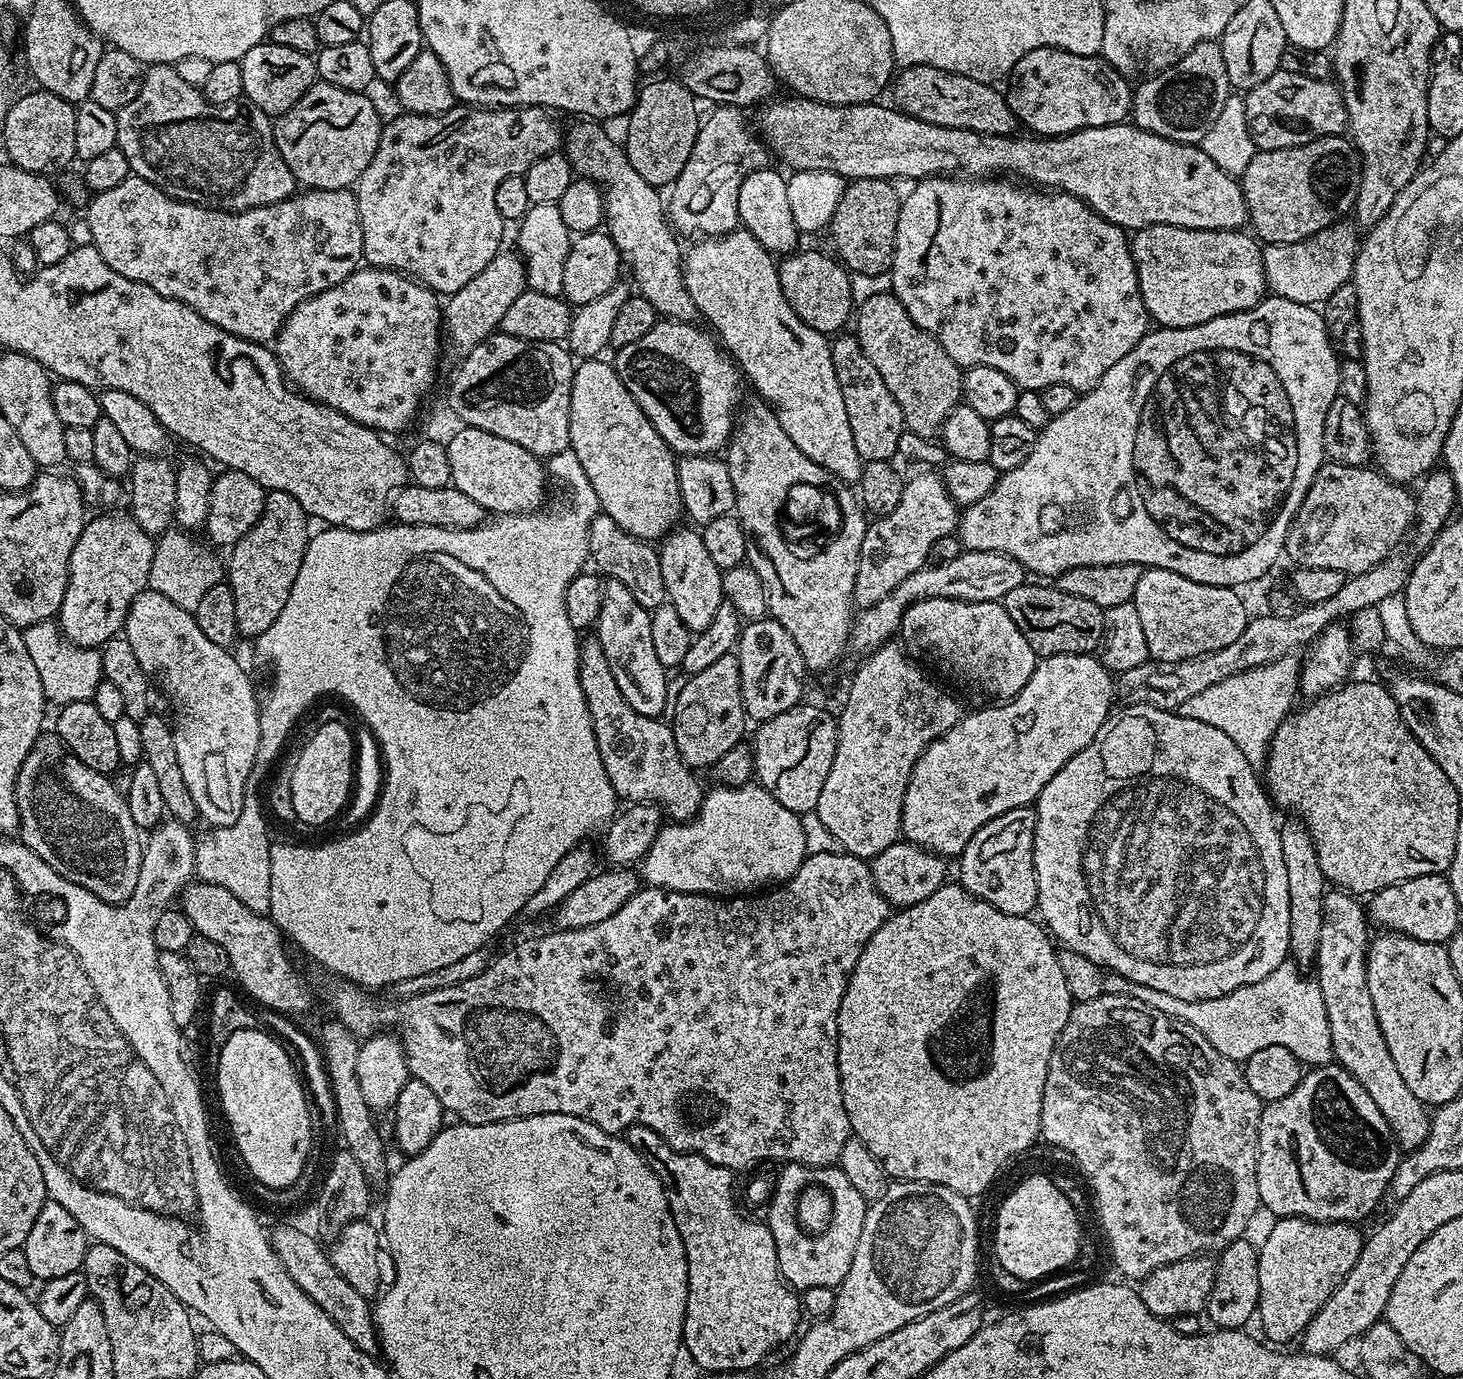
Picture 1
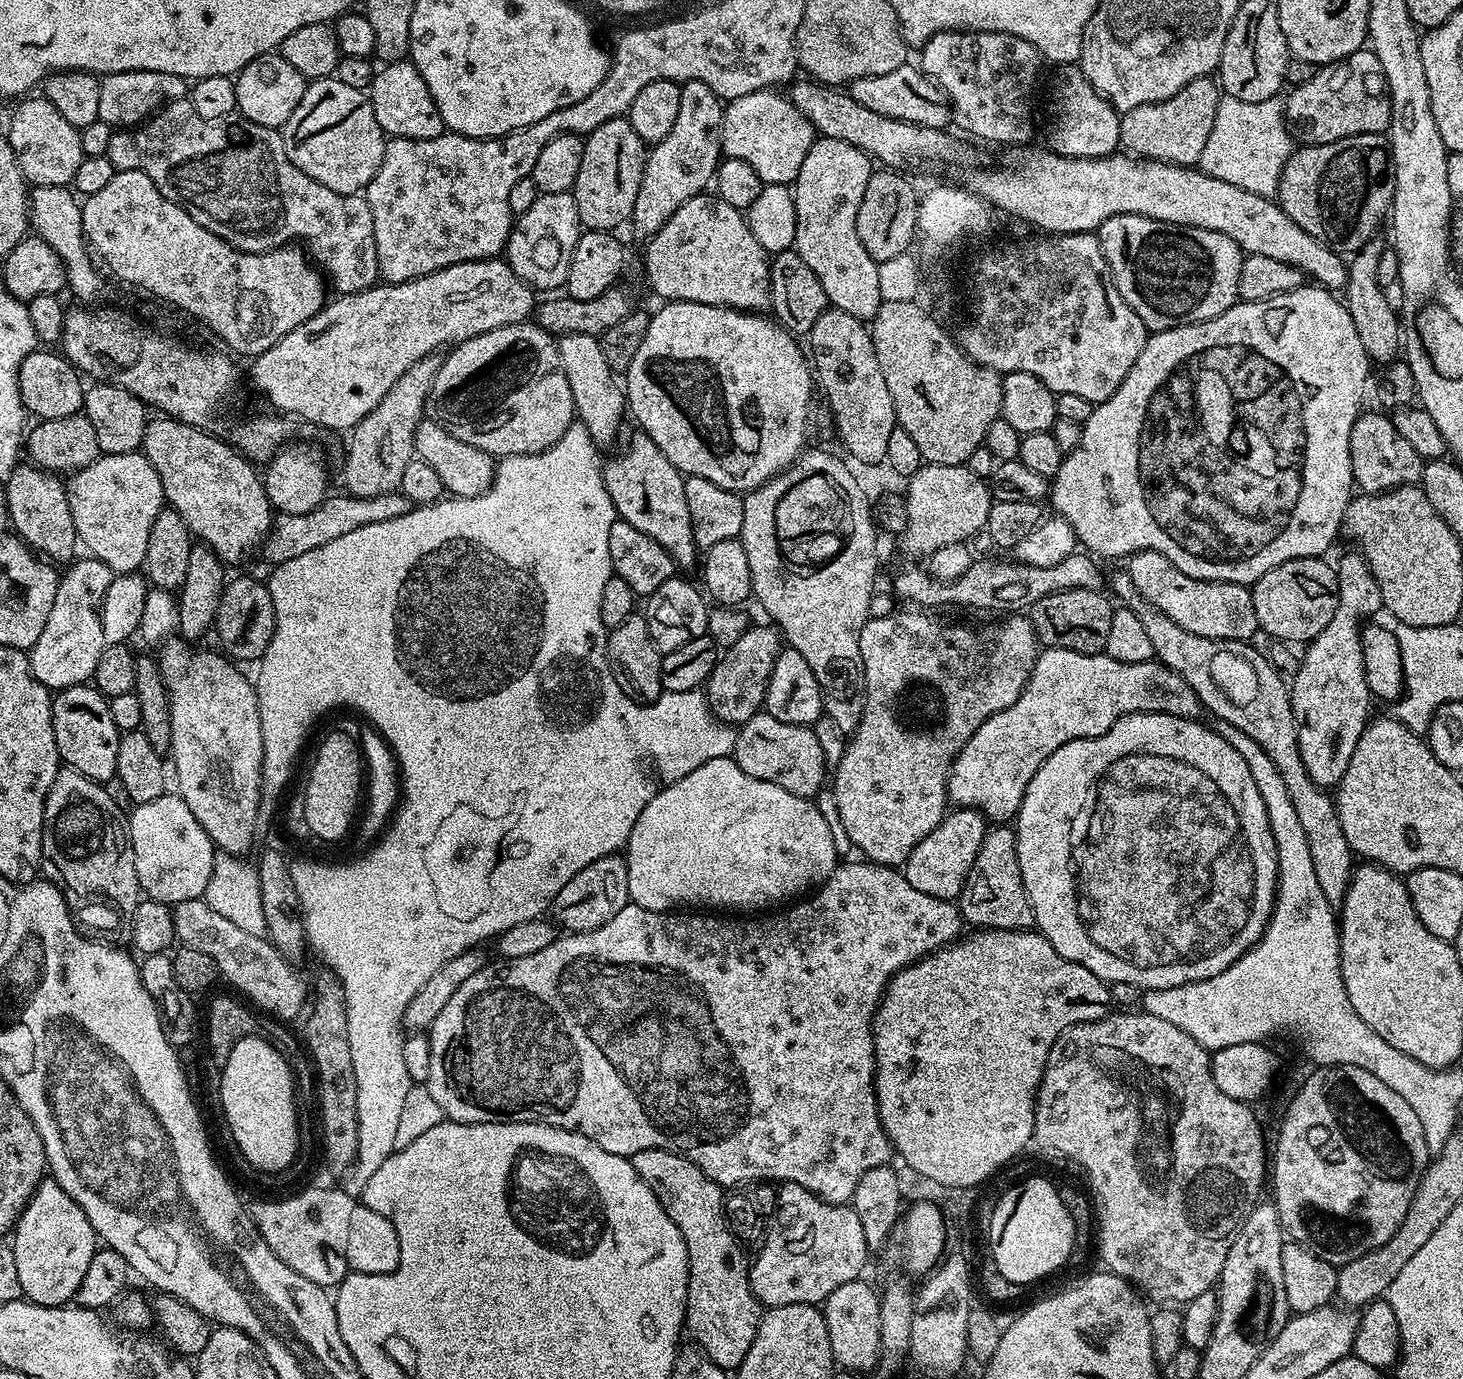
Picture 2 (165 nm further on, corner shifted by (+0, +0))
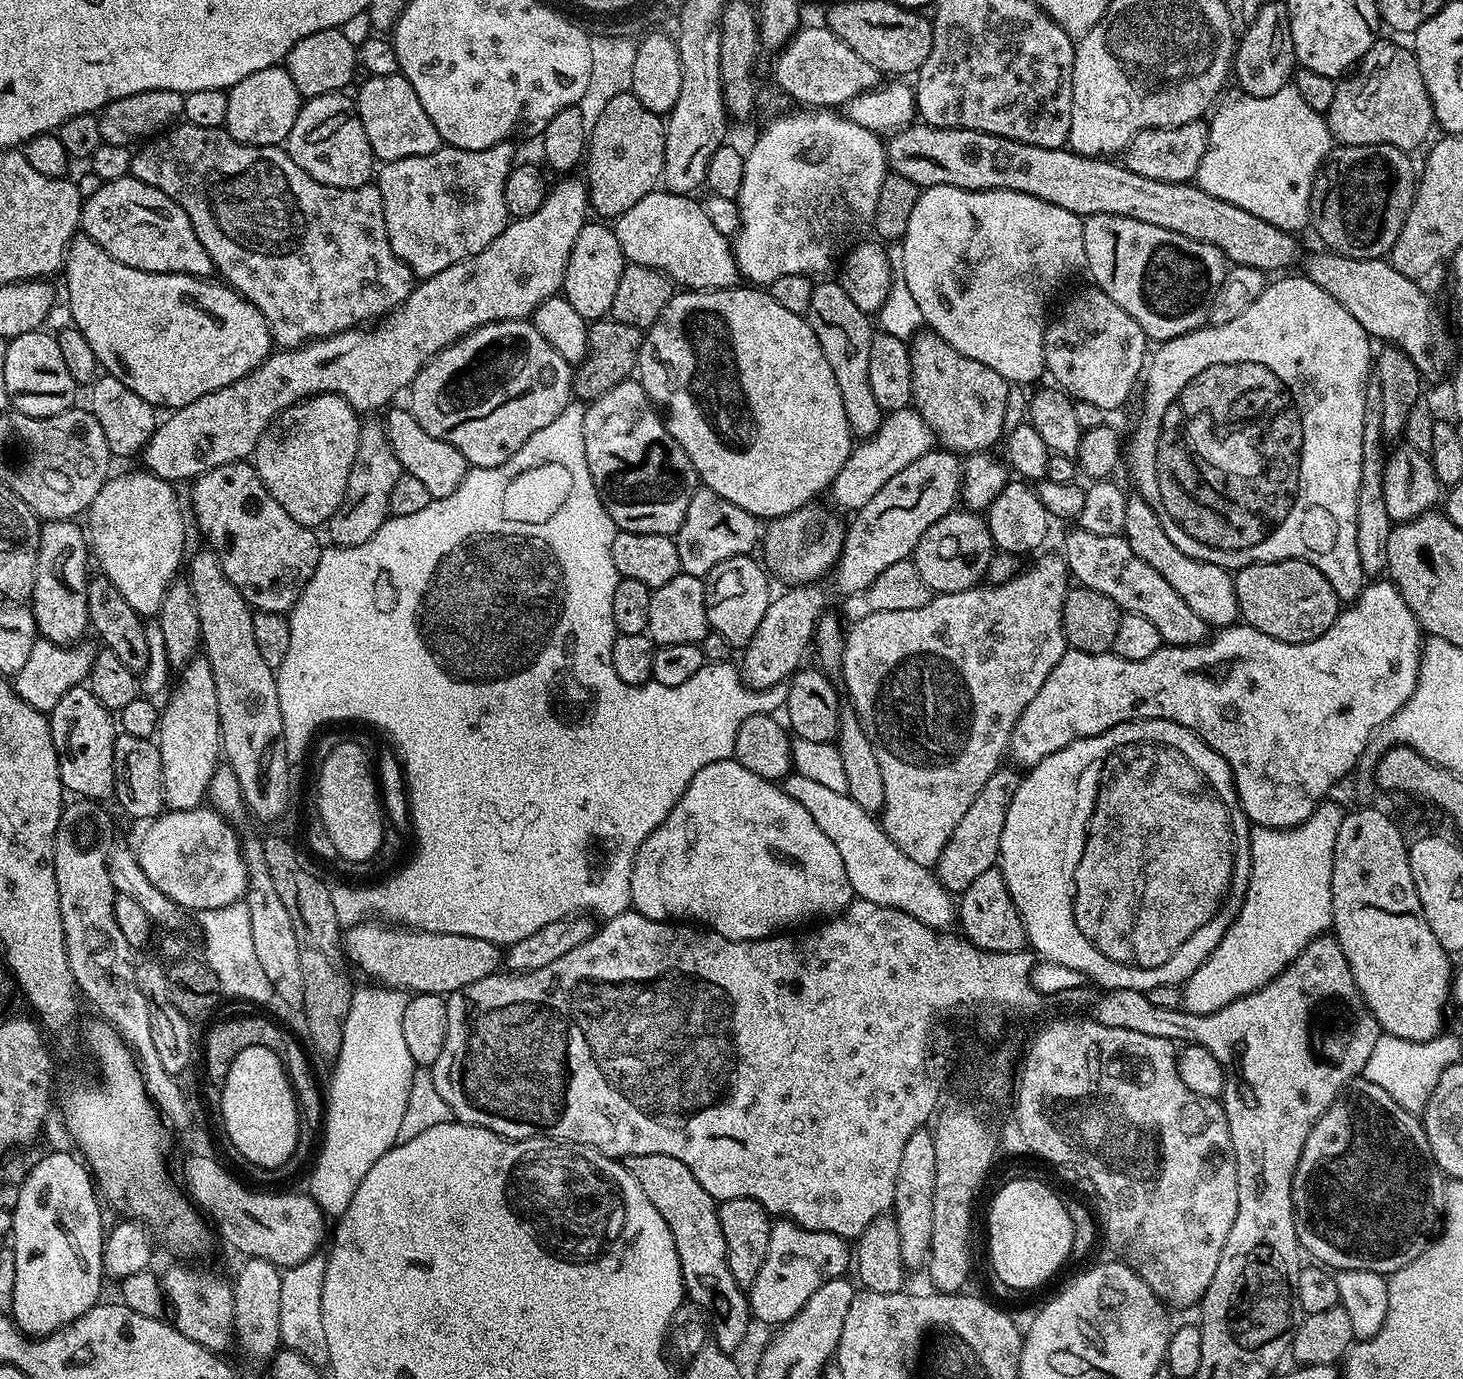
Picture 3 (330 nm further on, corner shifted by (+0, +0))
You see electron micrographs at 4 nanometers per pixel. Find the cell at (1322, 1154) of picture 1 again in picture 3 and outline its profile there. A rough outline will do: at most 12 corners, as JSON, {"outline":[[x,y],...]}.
{"outline":[[1357,1079],[1292,1179],[1317,1265],[1397,1272],[1446,1177],[1421,1117]]}

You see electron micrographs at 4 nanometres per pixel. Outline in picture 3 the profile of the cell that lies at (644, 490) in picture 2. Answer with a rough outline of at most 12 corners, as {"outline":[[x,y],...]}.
{"outline":[[639,379],[585,407],[617,529],[675,537],[696,493]]}

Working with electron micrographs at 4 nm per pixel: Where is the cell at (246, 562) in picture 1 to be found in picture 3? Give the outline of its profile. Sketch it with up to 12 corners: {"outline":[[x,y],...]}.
{"outline":[[340,396],[291,404],[254,467],[294,518],[327,525],[362,420]]}

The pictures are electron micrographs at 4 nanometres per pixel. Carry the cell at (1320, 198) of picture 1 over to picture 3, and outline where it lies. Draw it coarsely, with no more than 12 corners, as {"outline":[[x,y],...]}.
{"outline":[[1333,147],[1311,227],[1337,256],[1391,253],[1418,183],[1409,153]]}

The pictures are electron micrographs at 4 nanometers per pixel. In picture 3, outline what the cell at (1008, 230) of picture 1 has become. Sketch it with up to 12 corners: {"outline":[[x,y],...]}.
{"outline":[[1095,286],[1044,330],[1044,366],[1073,401],[1122,407],[1150,341]]}

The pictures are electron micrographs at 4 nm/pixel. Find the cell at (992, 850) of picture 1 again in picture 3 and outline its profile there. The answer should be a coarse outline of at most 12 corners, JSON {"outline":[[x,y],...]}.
{"outline":[[996,866],[959,893],[958,928],[1010,954],[1028,935]]}

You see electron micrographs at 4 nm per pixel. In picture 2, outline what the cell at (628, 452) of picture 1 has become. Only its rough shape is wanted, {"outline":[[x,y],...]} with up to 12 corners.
{"outline":[[597,337],[556,340],[579,423],[605,446],[626,420]]}

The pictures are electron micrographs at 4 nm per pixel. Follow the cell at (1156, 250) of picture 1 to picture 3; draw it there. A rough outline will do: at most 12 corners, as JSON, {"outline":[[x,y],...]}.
{"outline":[[1084,220],[1091,283],[1152,342],[1201,327],[1229,261],[1186,234]]}

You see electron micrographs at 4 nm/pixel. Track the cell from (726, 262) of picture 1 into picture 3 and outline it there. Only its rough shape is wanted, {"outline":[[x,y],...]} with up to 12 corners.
{"outline":[[691,195],[615,217],[625,261],[684,290],[735,288],[732,240]]}

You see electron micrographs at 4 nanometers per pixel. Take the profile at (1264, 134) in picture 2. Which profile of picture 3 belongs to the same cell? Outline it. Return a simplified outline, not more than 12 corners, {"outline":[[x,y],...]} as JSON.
{"outline":[[1295,86],[1225,91],[1196,187],[1293,234],[1334,147]]}

